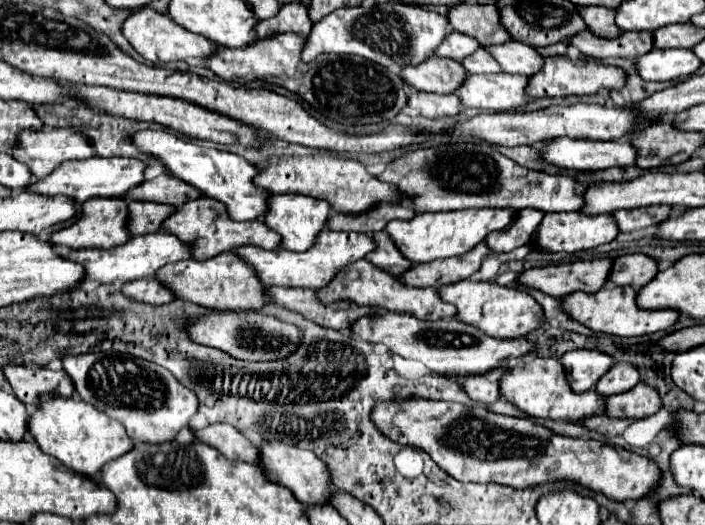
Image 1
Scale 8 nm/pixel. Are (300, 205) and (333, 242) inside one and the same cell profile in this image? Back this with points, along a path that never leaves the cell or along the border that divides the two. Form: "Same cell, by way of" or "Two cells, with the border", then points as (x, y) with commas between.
Two cells, with the border (280, 248), (295, 252), (309, 251), (314, 246), (314, 243), (317, 242), (317, 238), (323, 233), (323, 230), (328, 227)

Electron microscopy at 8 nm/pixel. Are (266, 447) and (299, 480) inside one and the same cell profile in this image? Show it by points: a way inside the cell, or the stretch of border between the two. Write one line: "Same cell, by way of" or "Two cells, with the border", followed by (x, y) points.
Same cell, by way of (279, 465)

